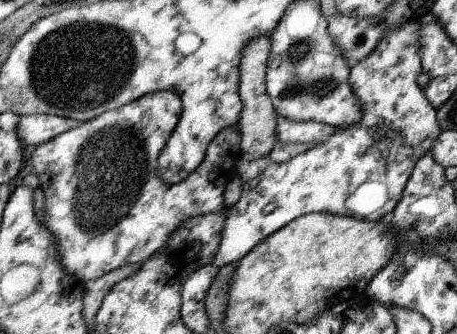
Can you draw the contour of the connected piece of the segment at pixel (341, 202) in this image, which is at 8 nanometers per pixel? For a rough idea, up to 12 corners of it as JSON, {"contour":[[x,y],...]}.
{"contour":[[418,19],[352,67],[363,119],[237,164],[214,265],[310,213],[388,218],[441,136]]}

